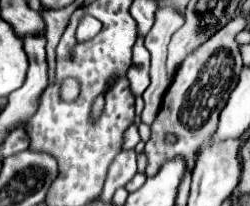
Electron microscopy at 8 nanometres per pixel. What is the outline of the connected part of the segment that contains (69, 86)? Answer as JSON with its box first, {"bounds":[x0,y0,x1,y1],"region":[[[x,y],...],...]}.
{"bounds":[61,78,80,101],"region":[[[68,78],[61,86],[61,97],[65,101],[73,101],[80,92],[80,83],[75,78]]]}

